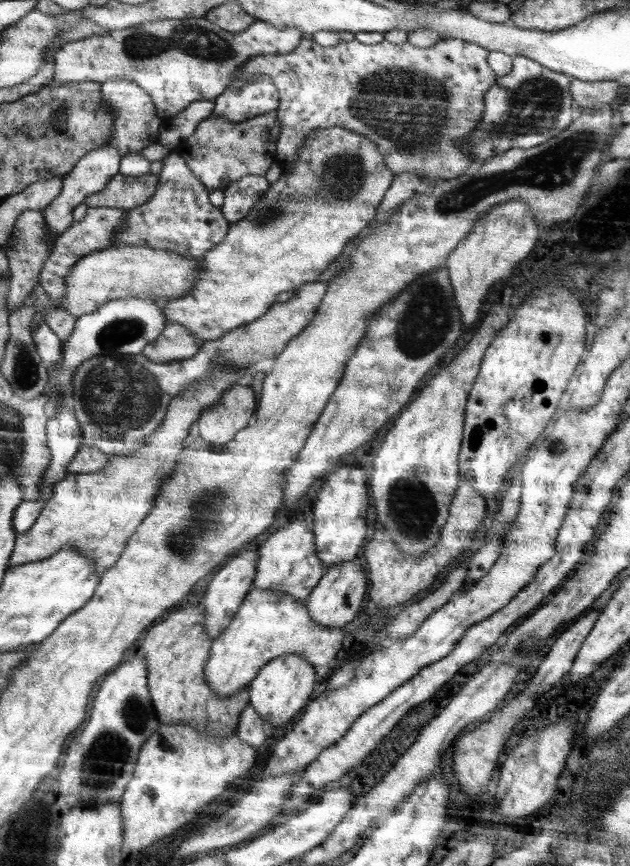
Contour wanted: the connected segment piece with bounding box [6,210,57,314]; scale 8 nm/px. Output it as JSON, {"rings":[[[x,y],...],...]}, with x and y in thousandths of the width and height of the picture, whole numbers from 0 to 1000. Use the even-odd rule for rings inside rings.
{"rings":[[[51,242],[37,245],[32,252],[25,254],[19,271],[22,271],[19,284],[11,290],[13,299],[16,299],[14,308],[19,315],[14,322],[14,344],[10,351],[13,363],[19,361],[22,357],[29,357],[32,350],[38,348],[38,343],[54,333],[54,328],[62,323],[70,303],[73,303],[75,296],[79,296],[79,289],[83,289],[83,284],[90,275],[89,271],[79,271],[79,264],[73,260],[70,246]]]}

